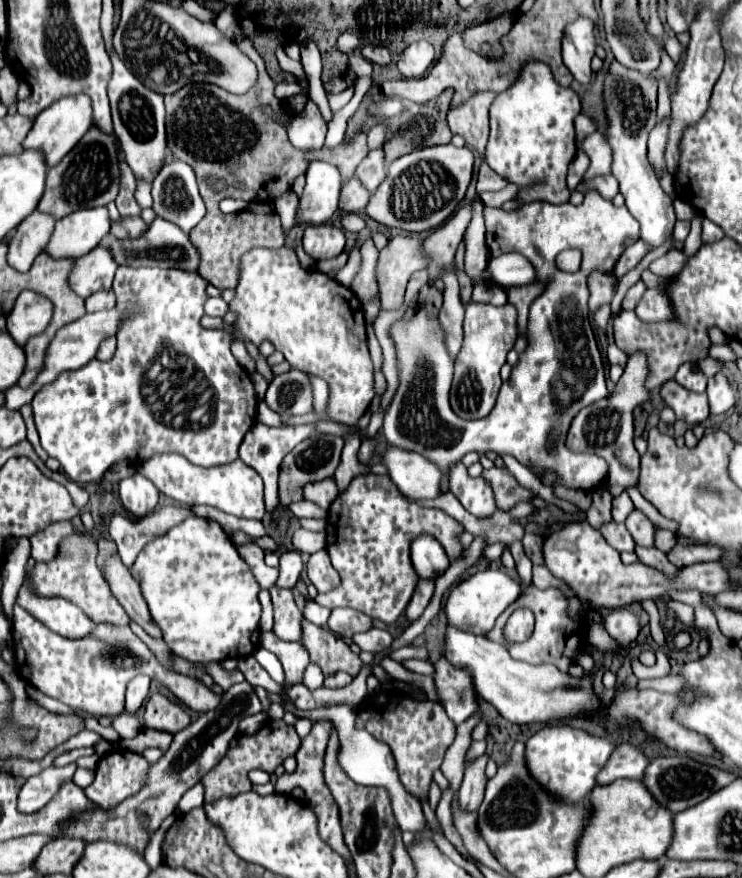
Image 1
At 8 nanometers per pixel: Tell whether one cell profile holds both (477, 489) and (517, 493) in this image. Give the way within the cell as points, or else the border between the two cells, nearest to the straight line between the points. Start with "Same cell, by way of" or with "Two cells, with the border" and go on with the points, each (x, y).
Two cells, with the border (480, 477), (483, 480), (486, 480), (487, 484), (491, 486), (494, 494), (495, 504), (498, 509)

